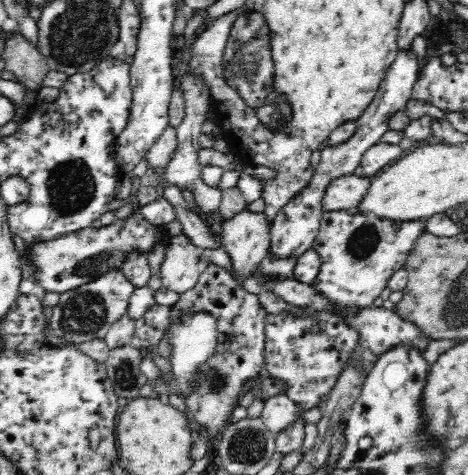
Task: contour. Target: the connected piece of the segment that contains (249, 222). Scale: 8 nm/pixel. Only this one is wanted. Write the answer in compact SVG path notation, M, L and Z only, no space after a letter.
M239 212L235 218L223 222L223 234L220 239L220 247L229 256L231 262L232 279L238 286L245 286L245 280L255 278L260 262L267 256L271 248L271 233L264 214L253 214L252 212Z

